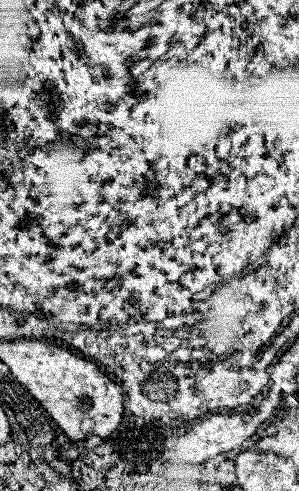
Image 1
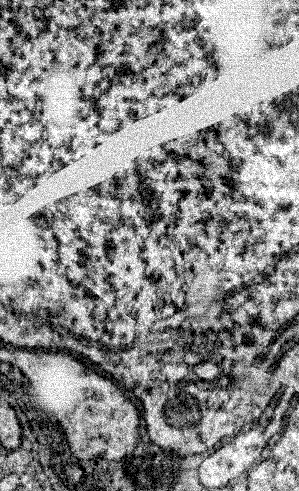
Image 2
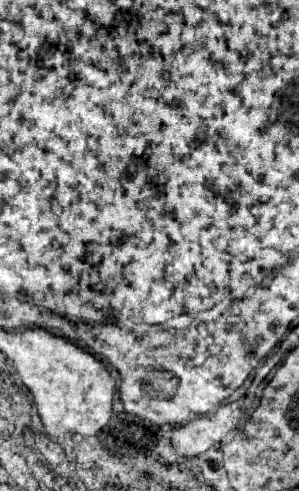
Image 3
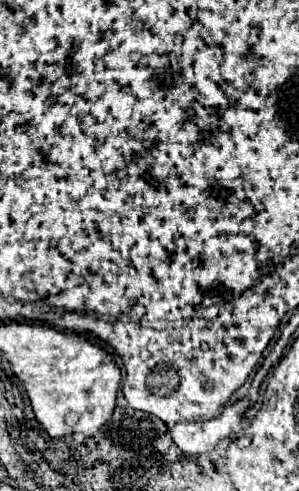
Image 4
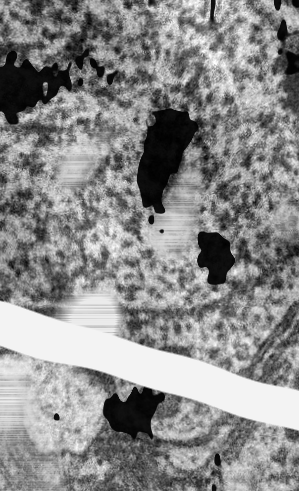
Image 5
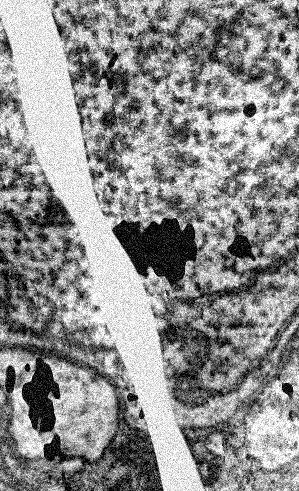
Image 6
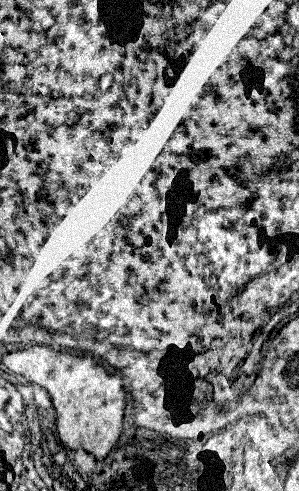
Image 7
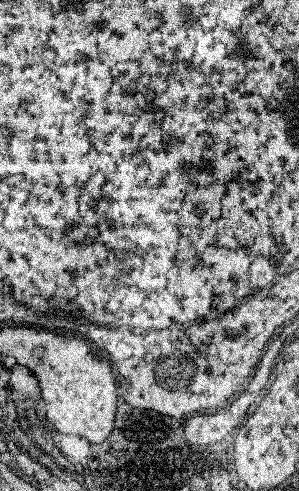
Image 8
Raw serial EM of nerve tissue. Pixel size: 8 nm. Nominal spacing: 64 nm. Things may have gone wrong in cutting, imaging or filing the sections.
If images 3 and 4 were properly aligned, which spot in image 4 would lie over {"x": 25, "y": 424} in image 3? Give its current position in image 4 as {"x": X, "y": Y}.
{"x": 25, "y": 426}

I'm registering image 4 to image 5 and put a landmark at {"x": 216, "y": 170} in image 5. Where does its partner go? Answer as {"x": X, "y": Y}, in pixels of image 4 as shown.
{"x": 211, "y": 175}

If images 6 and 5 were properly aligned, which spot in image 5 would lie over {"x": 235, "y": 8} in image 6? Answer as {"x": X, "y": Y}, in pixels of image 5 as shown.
{"x": 222, "y": 12}

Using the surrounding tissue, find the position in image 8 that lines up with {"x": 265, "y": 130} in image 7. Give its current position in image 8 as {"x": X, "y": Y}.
{"x": 257, "y": 138}

